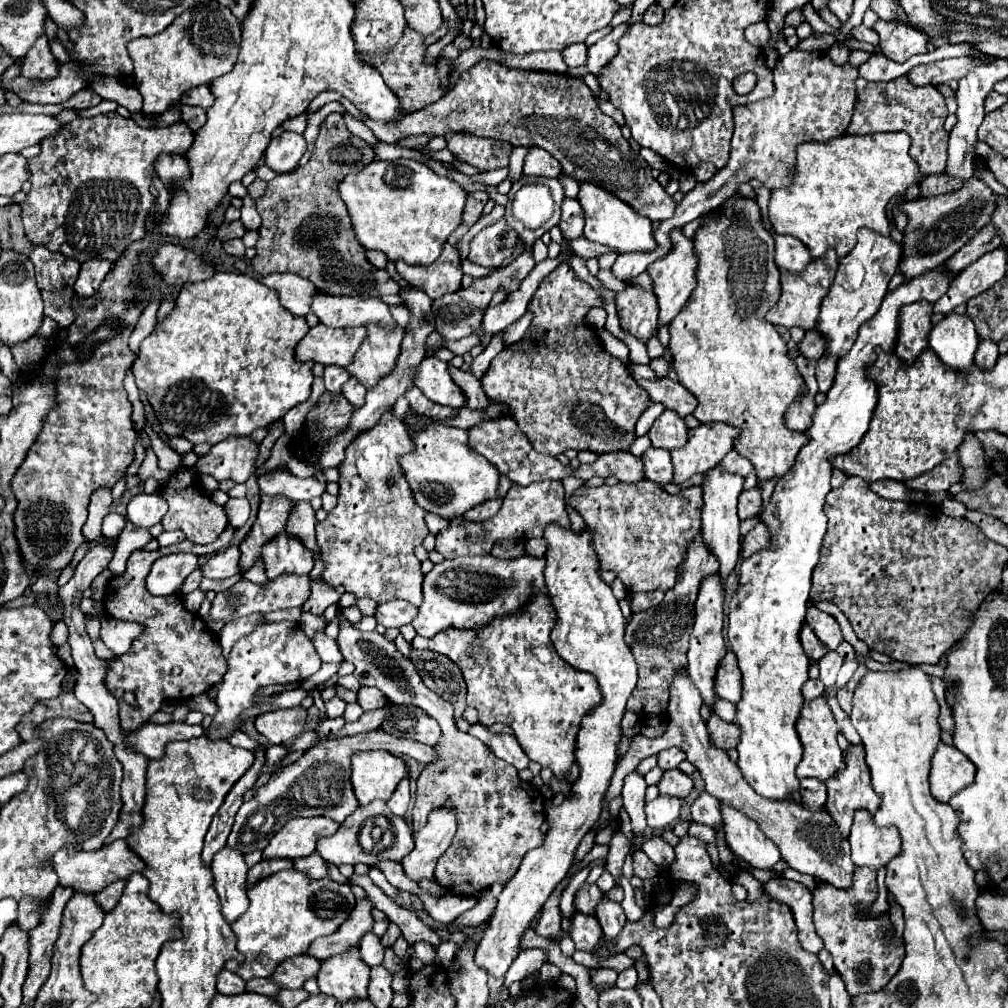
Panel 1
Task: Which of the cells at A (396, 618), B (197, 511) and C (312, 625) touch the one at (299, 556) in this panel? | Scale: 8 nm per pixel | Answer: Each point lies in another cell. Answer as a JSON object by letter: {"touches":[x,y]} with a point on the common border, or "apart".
{"A":"apart","B":"apart","C":"apart"}

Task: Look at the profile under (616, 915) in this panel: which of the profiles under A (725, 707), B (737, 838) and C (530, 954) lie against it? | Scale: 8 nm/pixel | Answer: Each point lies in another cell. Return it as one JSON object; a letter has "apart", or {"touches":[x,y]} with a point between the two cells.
{"A":"apart","B":"apart","C":"apart"}

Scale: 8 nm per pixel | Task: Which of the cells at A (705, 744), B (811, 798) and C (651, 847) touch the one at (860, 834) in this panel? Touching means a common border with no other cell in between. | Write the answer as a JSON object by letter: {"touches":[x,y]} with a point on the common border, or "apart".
{"A":{"touches":[849,853]},"B":"apart","C":"apart"}

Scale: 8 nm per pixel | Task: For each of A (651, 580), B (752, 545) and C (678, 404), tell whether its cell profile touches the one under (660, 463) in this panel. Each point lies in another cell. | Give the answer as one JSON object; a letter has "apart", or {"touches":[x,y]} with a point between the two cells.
{"A":{"touches":[652,480]},"B":"apart","C":"apart"}

